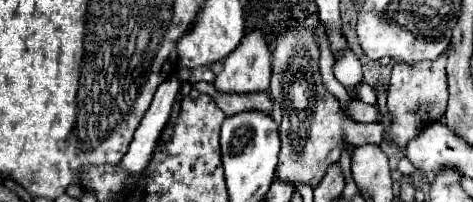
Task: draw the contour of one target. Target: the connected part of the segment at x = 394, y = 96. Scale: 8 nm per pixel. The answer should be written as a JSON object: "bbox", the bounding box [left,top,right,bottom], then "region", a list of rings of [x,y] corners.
{"bbox":[388,54,448,148],"region":[[[442,54],[436,60],[424,60],[424,62],[416,62],[414,66],[410,64],[396,64],[392,68],[392,78],[390,78],[390,88],[388,88],[388,118],[390,118],[390,126],[388,126],[388,136],[402,148],[406,146],[406,142],[410,142],[418,130],[430,122],[430,120],[442,120],[444,118],[444,110],[446,110],[446,102],[448,102],[448,86],[446,86],[446,54]]]}

